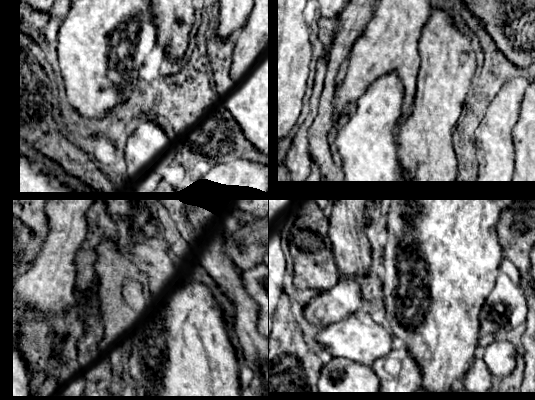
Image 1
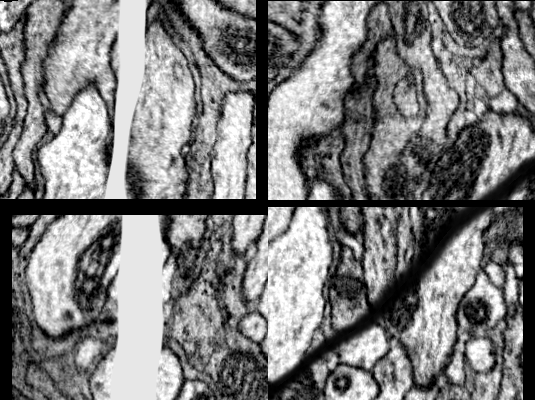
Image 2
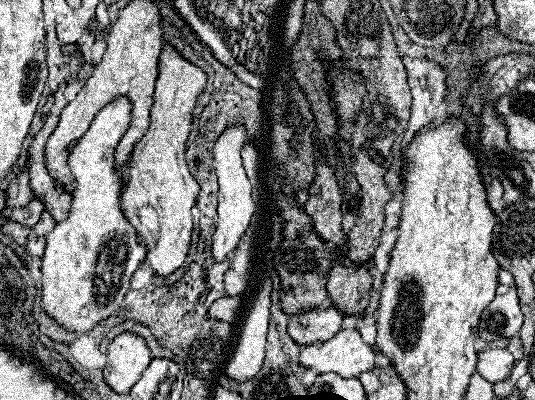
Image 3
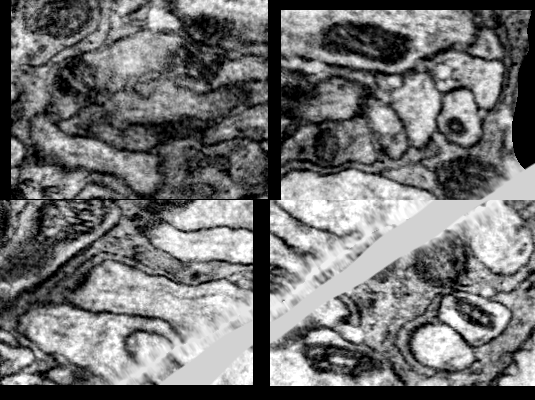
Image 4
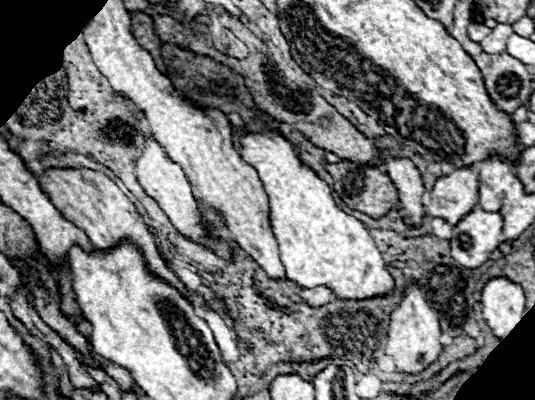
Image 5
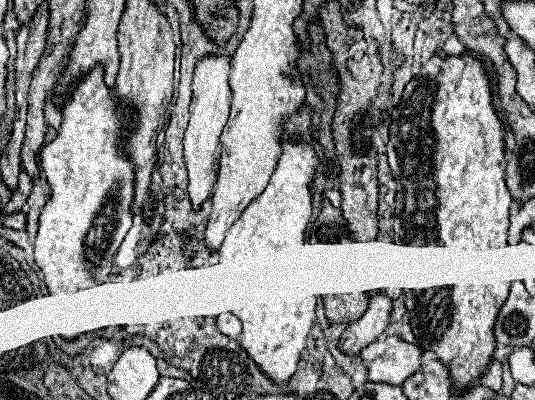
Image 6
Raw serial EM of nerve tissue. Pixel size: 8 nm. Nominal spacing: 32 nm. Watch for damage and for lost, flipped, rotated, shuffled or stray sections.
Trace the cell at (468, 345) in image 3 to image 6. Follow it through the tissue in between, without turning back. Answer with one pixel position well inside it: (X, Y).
(446, 147)

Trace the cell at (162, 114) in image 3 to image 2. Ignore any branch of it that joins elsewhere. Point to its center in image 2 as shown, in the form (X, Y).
(164, 72)

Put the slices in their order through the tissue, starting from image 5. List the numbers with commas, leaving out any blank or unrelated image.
5, 6, 2, 1, 4, 3

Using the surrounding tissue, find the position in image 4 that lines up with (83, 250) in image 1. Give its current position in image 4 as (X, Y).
(107, 142)

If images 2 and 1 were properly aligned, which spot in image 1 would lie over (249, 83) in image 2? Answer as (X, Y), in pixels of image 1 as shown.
(528, 63)

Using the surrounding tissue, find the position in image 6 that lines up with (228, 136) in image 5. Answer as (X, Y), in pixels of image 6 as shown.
(288, 117)

